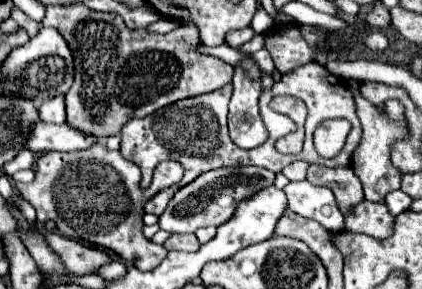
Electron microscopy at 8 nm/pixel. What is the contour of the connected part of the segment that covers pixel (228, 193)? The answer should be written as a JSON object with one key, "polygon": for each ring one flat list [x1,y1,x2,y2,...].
{"polygon":[[248,165,206,171,172,197,172,201,168,203,166,211,160,217,160,229,182,235,182,233,196,233,196,229,206,225,220,227,222,223,226,223,226,219,230,219,230,215,234,215,238,199,248,199,250,195,254,195,254,191,274,185,274,177,276,175,264,167,248,167]]}

